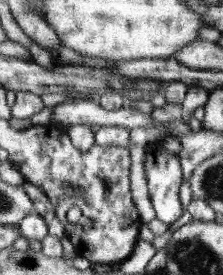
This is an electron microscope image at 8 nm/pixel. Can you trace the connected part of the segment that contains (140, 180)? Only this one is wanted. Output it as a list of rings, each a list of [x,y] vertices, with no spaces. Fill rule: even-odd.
[[[129,144],[129,152],[131,153],[131,194],[133,204],[139,213],[141,223],[148,224],[156,218],[156,214],[150,201],[150,194],[146,179],[145,157],[146,149],[138,144]]]

